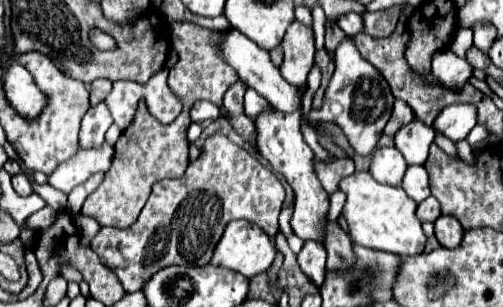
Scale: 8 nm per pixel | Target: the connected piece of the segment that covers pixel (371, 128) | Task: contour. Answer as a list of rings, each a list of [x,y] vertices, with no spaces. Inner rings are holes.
[[[345,36],[335,50],[335,74],[325,92],[323,108],[317,112],[321,120],[335,122],[347,136],[351,148],[361,156],[371,156],[383,134],[393,110],[393,94],[381,74],[357,52],[355,40]]]

